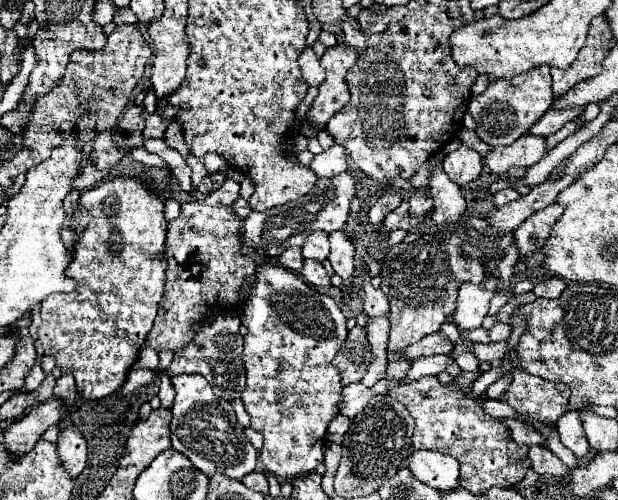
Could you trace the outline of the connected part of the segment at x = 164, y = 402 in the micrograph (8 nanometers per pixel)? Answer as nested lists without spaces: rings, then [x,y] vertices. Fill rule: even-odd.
[[[159,376],[161,378],[161,386],[159,386],[159,400],[161,400],[161,406],[165,408],[171,408],[173,400],[175,400],[175,388],[171,384],[171,378],[169,376]]]

